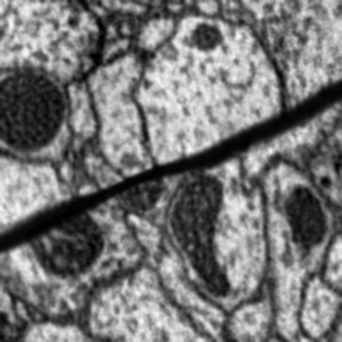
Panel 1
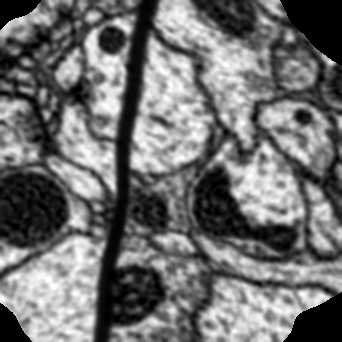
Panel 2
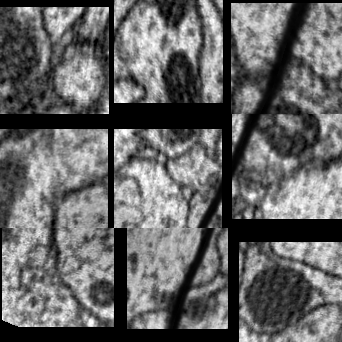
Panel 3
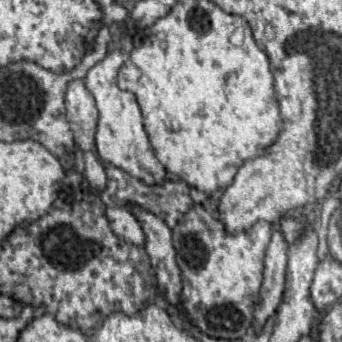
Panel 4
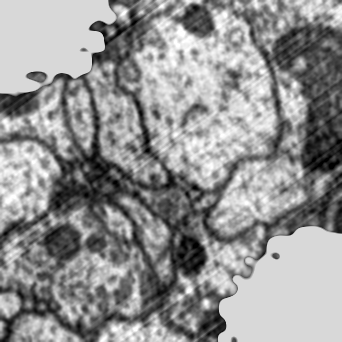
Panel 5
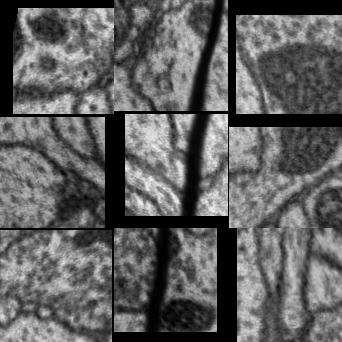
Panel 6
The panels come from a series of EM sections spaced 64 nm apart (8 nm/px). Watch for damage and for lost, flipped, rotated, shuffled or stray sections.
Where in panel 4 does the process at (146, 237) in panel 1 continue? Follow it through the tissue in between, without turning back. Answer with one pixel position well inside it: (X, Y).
(126, 227)

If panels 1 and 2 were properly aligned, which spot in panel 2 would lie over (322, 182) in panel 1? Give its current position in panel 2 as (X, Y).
(296, 90)

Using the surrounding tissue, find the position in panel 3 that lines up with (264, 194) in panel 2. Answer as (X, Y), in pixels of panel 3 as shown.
(142, 43)

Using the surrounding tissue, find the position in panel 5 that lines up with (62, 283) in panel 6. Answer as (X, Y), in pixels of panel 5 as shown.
(56, 278)

